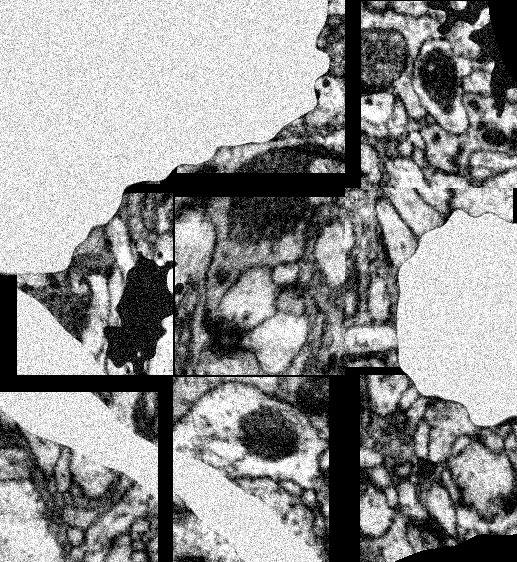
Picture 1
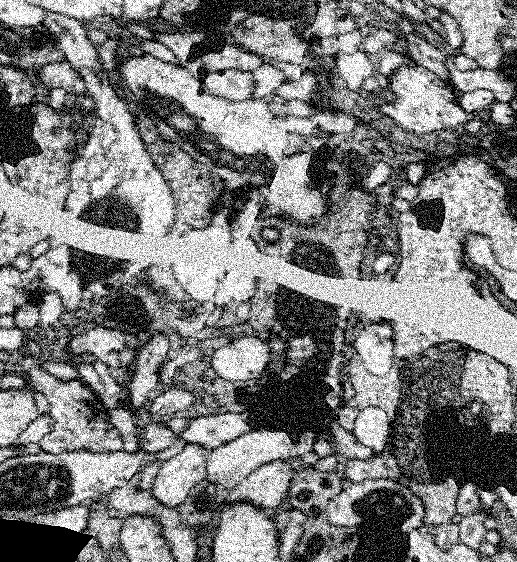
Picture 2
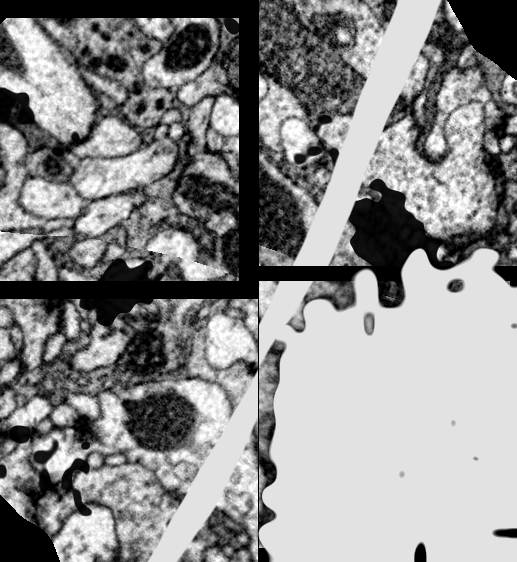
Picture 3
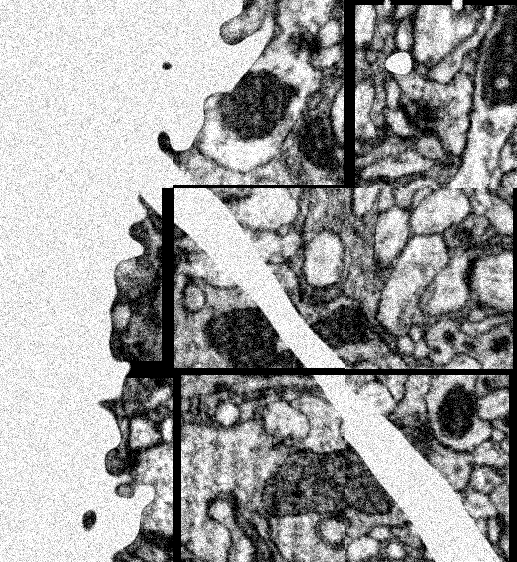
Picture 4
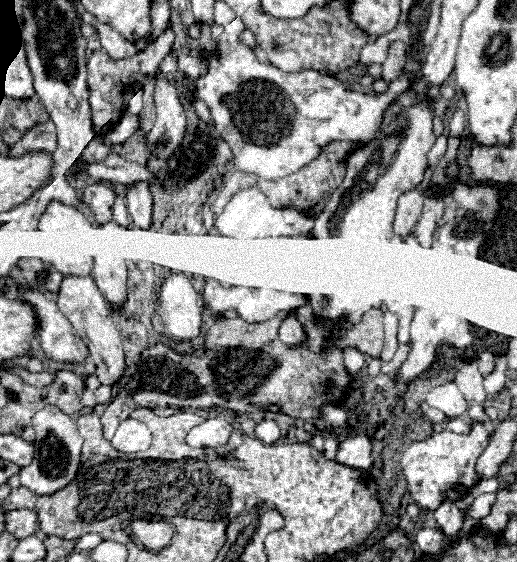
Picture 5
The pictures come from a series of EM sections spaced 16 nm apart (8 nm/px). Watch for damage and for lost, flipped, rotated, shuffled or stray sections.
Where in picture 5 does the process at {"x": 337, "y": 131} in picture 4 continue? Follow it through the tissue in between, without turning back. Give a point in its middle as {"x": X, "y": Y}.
{"x": 163, "y": 141}

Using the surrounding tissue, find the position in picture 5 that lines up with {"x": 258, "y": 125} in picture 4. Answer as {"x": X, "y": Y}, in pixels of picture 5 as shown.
{"x": 257, "y": 133}

